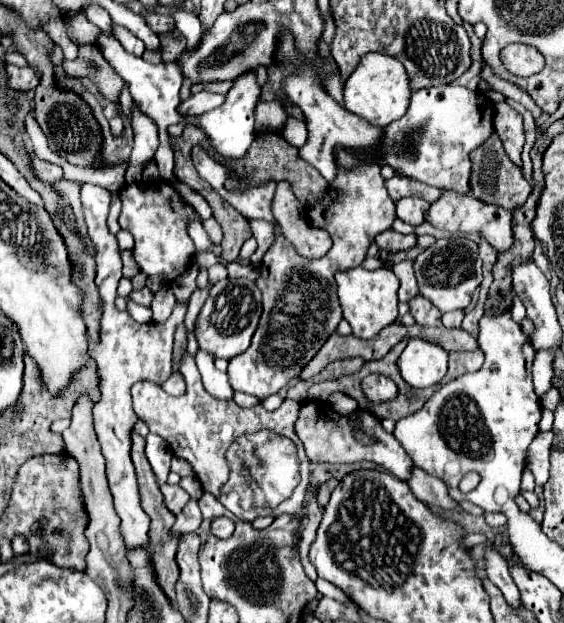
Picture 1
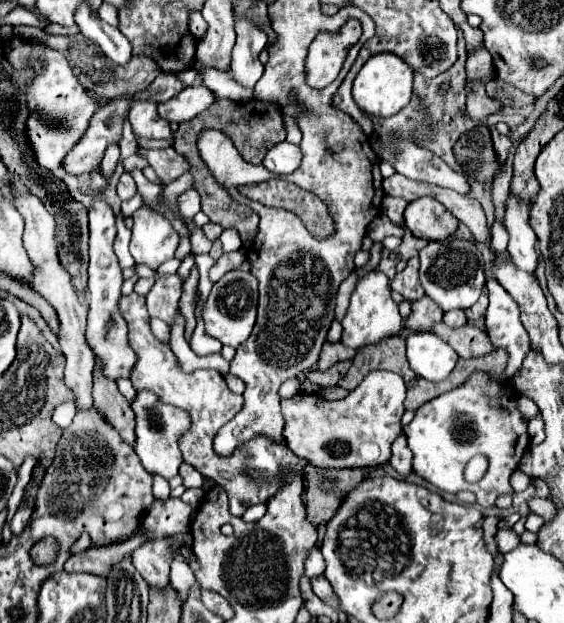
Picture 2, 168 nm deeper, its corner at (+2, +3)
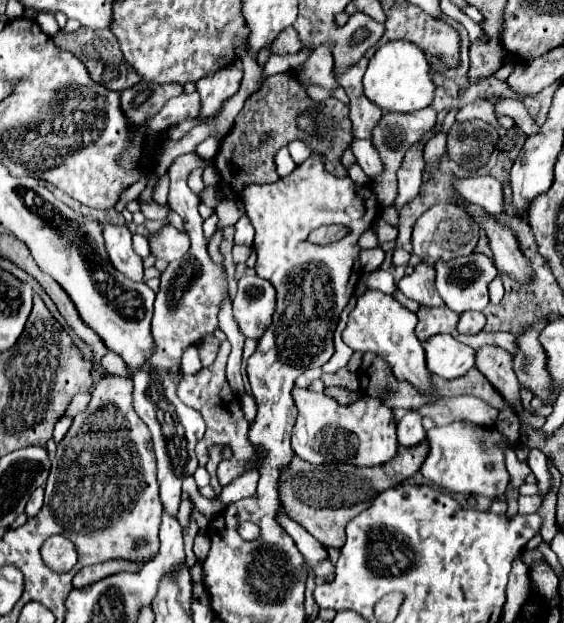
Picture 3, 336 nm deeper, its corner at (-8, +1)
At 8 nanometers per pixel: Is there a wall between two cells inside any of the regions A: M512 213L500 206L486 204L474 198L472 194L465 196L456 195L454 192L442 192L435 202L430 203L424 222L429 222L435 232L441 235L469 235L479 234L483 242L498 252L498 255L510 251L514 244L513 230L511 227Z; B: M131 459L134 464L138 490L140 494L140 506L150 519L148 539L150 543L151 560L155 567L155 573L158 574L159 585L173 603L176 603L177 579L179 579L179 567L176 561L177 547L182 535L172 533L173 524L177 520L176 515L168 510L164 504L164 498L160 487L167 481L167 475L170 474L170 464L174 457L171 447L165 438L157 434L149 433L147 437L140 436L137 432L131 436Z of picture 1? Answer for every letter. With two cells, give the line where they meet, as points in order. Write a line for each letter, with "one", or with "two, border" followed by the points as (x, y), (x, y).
A: one
B: two, border (145, 438), (144, 453), (159, 487)

